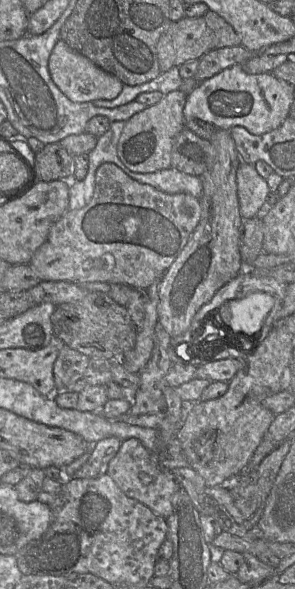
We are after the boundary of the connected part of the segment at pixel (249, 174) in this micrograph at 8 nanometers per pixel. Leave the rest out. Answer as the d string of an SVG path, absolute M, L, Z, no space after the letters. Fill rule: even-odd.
M246 162L240 163L236 180L241 217L248 219L258 216L271 192L267 180L257 172L254 165Z

